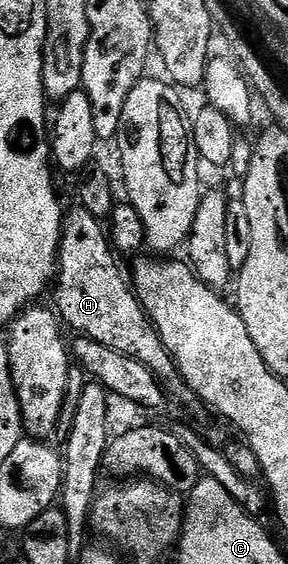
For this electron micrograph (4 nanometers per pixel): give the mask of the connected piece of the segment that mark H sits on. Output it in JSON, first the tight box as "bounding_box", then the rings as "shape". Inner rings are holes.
{"bounding_box":[51,205,198,407],"shape":[[[77,205],[74,206],[74,211],[64,216],[63,222],[61,224],[61,240],[59,241],[59,254],[57,256],[57,274],[55,276],[55,282],[51,287],[51,295],[53,291],[53,303],[52,306],[55,308],[56,314],[59,316],[60,322],[64,324],[66,328],[70,327],[71,330],[77,331],[73,333],[80,333],[86,339],[94,339],[99,341],[99,345],[107,345],[107,349],[111,349],[115,353],[123,353],[127,357],[131,357],[135,361],[139,361],[147,369],[151,369],[151,373],[155,376],[160,383],[163,384],[164,390],[168,392],[170,396],[173,395],[177,398],[177,403],[181,407],[189,407],[192,403],[196,404],[198,402],[197,395],[194,393],[189,386],[185,384],[185,380],[182,379],[180,371],[177,368],[176,361],[169,355],[167,349],[163,345],[163,341],[160,339],[160,333],[157,332],[156,328],[153,326],[152,320],[149,319],[148,313],[141,307],[140,301],[137,299],[137,296],[134,295],[134,289],[127,282],[127,275],[121,272],[121,267],[117,264],[117,259],[119,260],[118,252],[115,250],[108,234],[107,227],[102,220],[97,219],[95,216],[92,216],[91,213],[87,211],[83,206]]]}

